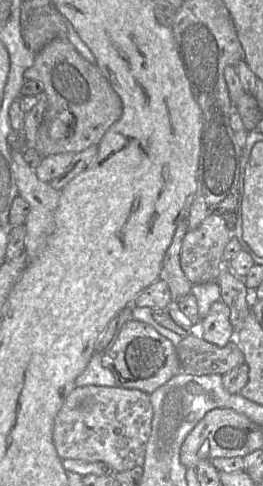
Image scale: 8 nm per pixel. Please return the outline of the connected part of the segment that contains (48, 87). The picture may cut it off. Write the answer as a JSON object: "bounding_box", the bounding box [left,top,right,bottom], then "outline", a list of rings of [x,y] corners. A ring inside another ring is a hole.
{"bounding_box":[23,38,123,157],"outline":[[[58,38],[46,44],[36,54],[34,64],[24,71],[23,77],[25,80],[40,81],[43,85],[42,95],[47,101],[33,146],[42,157],[67,152],[75,154],[90,146],[98,145],[108,128],[122,115],[123,106],[119,95],[97,66],[85,60],[68,39]],[[55,118],[64,120],[70,127],[70,135],[62,140],[53,140],[48,134],[49,123]]]}

